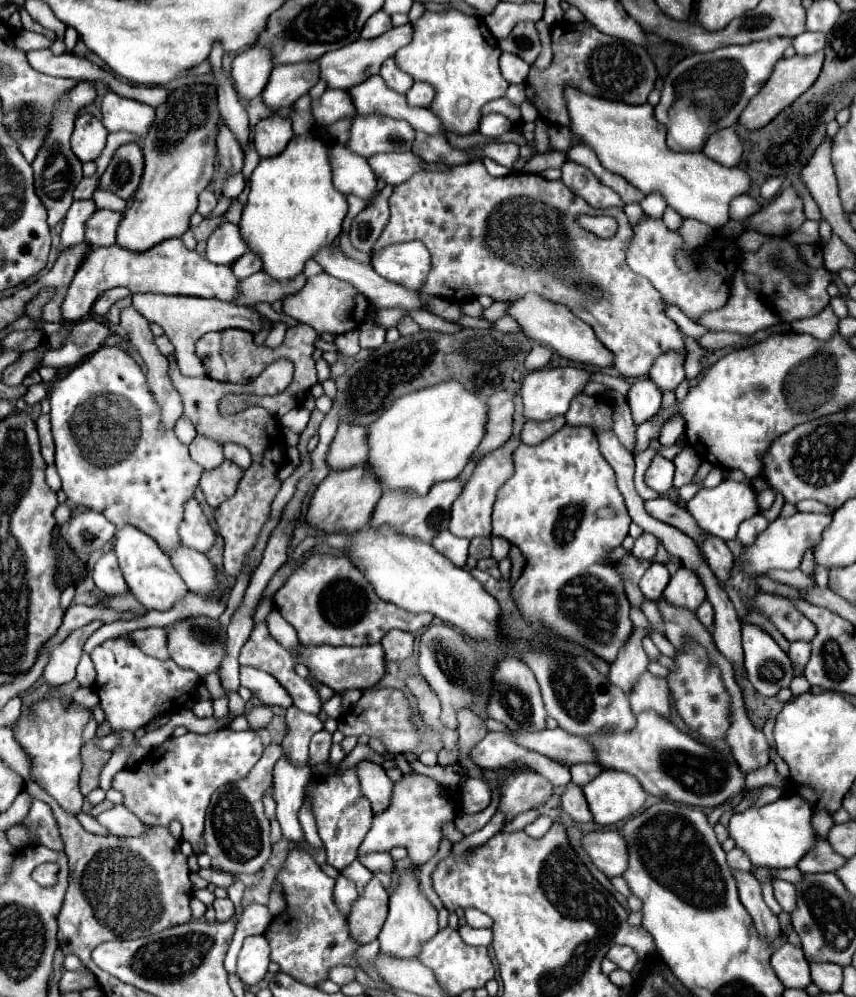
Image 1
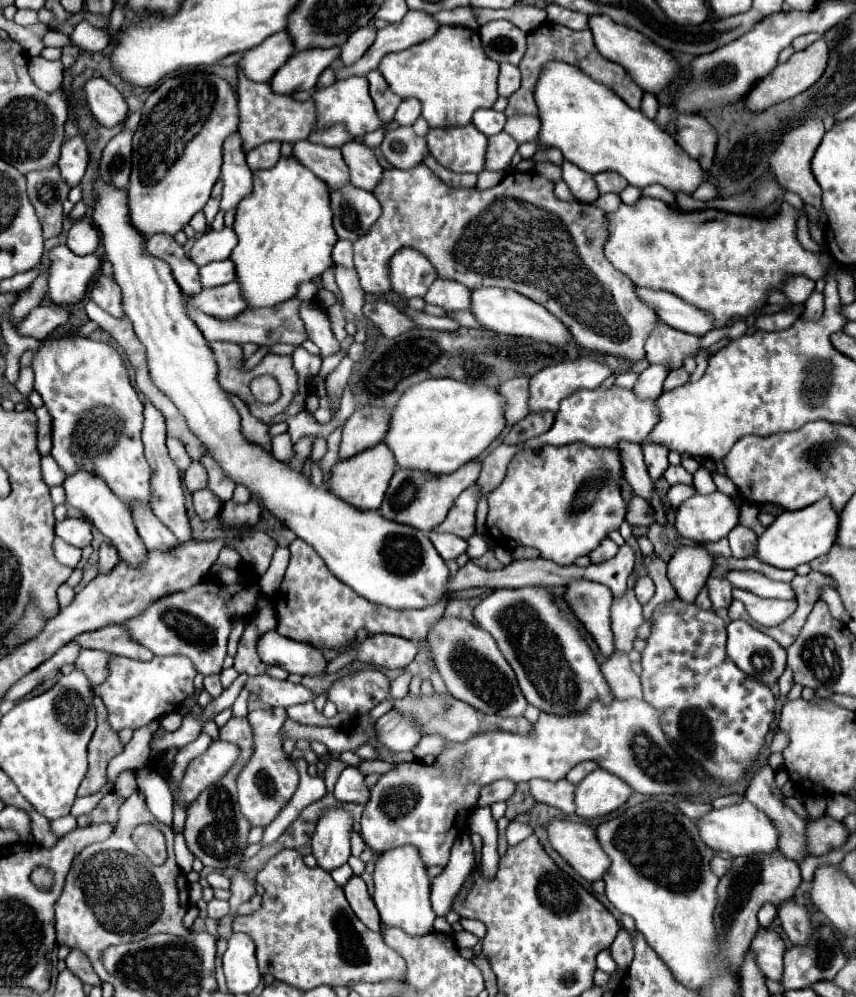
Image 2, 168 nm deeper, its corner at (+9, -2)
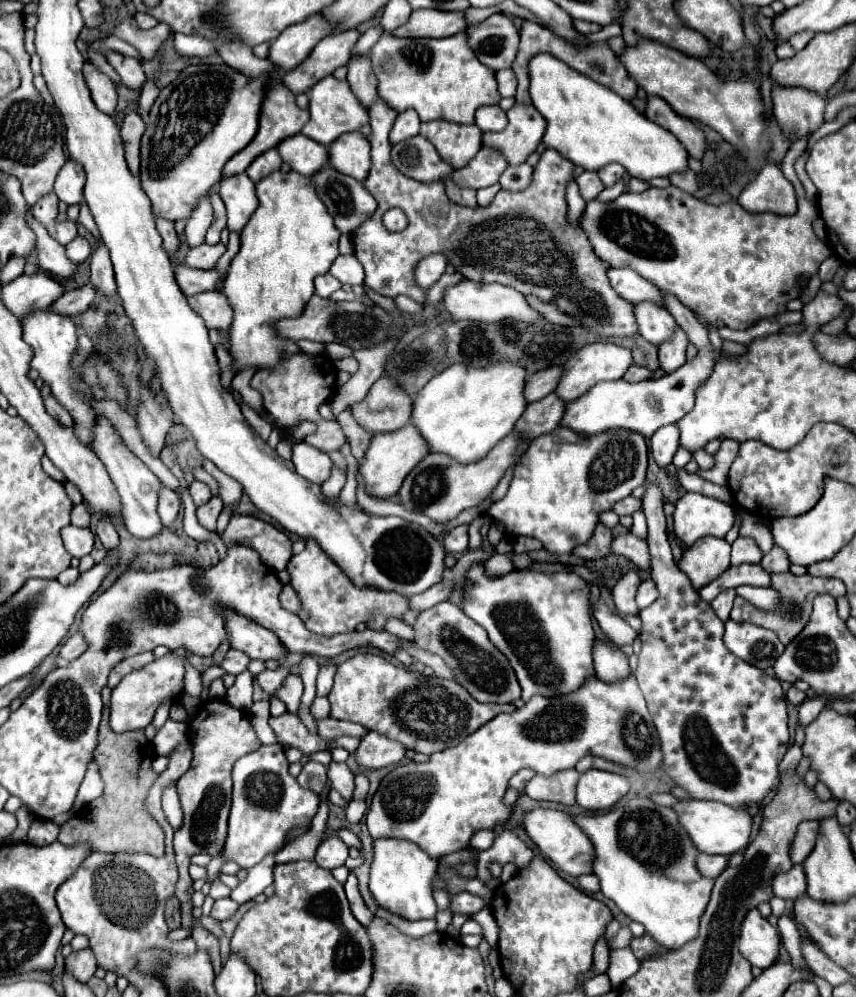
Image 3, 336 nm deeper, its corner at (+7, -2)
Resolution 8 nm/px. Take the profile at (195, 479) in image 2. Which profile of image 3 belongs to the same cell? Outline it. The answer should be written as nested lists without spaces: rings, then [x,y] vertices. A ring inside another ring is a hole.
[[[197,480],[191,482],[189,492],[191,492],[191,496],[193,496],[195,506],[201,506],[201,504],[205,504],[205,502],[211,498],[211,490],[209,490],[209,486],[207,486],[205,482],[197,482]]]

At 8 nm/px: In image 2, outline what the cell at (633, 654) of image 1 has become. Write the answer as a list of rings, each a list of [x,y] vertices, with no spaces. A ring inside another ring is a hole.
[[[627,588],[623,596],[613,598],[611,622],[613,622],[613,634],[615,634],[615,648],[621,652],[629,652],[633,646],[633,640],[637,638],[635,630],[645,622],[641,604],[637,602],[631,588]]]

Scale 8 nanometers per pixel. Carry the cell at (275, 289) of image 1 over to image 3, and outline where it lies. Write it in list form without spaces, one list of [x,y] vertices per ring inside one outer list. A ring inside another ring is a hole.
[[[219,290],[215,292],[201,292],[197,296],[189,296],[189,306],[205,320],[207,328],[229,330],[233,322],[233,312],[229,308],[227,296]]]

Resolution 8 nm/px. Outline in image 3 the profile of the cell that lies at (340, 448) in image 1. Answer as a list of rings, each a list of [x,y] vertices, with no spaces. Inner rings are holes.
[[[379,378],[369,394],[351,406],[355,420],[369,434],[395,432],[409,424],[411,398],[391,378]]]

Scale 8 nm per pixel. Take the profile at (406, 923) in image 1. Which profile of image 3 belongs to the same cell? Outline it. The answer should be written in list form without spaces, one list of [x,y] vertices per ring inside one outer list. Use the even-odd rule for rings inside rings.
[[[391,838],[375,840],[369,890],[381,908],[405,920],[435,918],[437,904],[433,900],[433,886],[431,886],[435,874],[437,874],[437,860],[429,858],[425,850],[417,848],[417,844],[407,840],[391,840]]]

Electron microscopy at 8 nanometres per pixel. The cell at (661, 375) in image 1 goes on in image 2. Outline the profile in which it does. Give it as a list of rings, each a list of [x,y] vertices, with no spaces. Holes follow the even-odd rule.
[[[661,320],[645,342],[647,360],[651,364],[667,364],[667,368],[671,370],[681,368],[683,360],[687,356],[697,354],[697,350],[699,350],[699,336],[675,330]]]

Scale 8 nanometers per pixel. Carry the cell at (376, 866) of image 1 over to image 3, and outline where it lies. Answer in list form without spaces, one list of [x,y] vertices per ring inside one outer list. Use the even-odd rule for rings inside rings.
[[[343,828],[343,830],[339,830],[337,832],[337,836],[349,846],[349,848],[357,848],[357,850],[361,850],[363,846],[361,846],[361,840],[351,832],[351,830],[347,830],[347,828]]]

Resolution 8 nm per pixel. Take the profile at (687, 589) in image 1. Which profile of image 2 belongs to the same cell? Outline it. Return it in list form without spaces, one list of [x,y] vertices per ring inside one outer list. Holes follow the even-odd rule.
[[[703,544],[697,546],[681,546],[673,558],[669,560],[667,578],[677,590],[677,596],[685,602],[693,602],[699,590],[705,586],[711,570],[715,566],[715,558]]]

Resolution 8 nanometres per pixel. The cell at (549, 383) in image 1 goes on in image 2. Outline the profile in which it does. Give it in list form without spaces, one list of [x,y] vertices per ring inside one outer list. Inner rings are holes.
[[[581,356],[575,360],[565,360],[565,362],[547,366],[541,372],[537,372],[535,376],[531,376],[529,408],[531,408],[531,412],[543,412],[543,410],[557,412],[559,402],[563,398],[571,396],[573,392],[577,392],[581,388],[599,388],[603,384],[603,380],[609,376],[611,376],[611,368],[603,362],[599,362],[597,358],[589,358],[589,356]]]

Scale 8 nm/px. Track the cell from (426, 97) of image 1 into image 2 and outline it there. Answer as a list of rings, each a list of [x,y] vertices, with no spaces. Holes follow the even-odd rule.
[[[407,98],[399,104],[395,112],[395,122],[399,126],[413,126],[419,116],[421,116],[421,104],[415,98]]]

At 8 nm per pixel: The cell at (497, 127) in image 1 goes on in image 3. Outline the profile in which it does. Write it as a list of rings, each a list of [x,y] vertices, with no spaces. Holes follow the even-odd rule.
[[[481,106],[475,112],[475,124],[483,132],[501,132],[507,126],[507,116],[501,106]]]

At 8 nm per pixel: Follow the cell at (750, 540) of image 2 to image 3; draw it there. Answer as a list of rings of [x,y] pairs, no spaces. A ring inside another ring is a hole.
[[[739,536],[735,542],[733,542],[733,550],[731,550],[731,564],[743,564],[743,562],[749,562],[749,564],[759,564],[763,558],[759,546],[755,544],[753,538],[745,538],[745,536]]]

